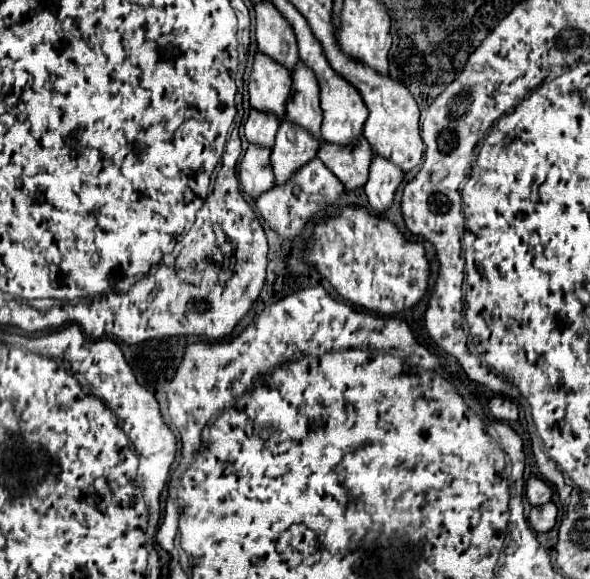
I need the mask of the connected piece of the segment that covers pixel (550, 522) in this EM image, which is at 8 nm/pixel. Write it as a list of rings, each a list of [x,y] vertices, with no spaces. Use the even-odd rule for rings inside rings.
[[[547,503],[543,507],[533,507],[529,513],[529,525],[535,533],[547,533],[555,527],[557,507],[555,503]]]

